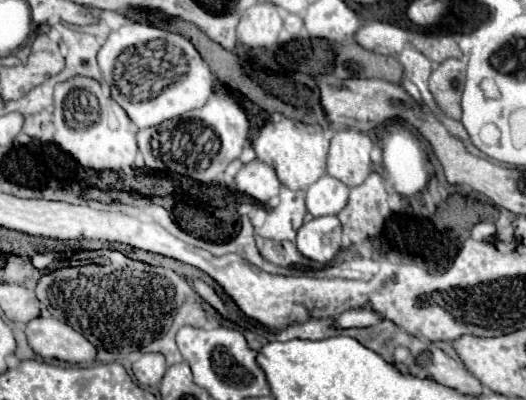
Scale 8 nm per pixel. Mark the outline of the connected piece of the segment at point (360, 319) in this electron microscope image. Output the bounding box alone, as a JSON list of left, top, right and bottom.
[335,306,381,328]

